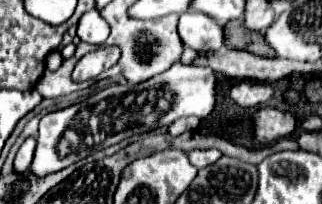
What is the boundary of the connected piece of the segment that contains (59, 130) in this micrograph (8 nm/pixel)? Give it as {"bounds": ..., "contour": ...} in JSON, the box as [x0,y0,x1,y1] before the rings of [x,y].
{"bounds":[32,104,80,178],"contour":[[[74,104],[70,108],[42,116],[36,154],[34,154],[34,162],[32,162],[32,174],[34,176],[42,178],[42,176],[58,172],[70,164],[70,156],[60,154],[58,144],[60,144],[60,138],[64,136],[64,130],[70,124],[70,120],[78,112],[80,112],[80,104]]]}

